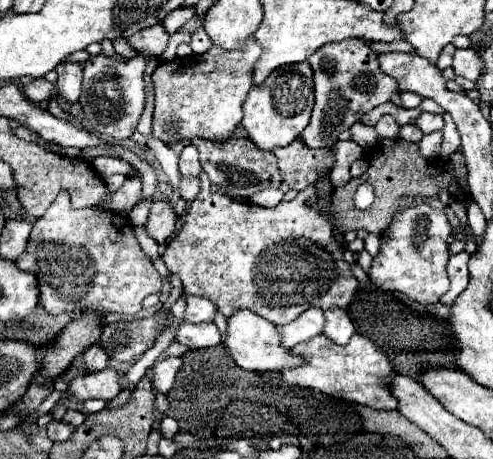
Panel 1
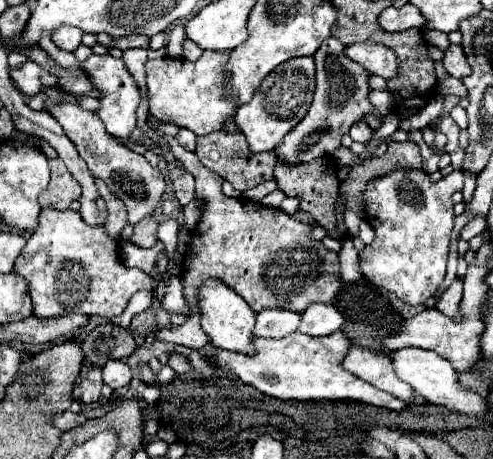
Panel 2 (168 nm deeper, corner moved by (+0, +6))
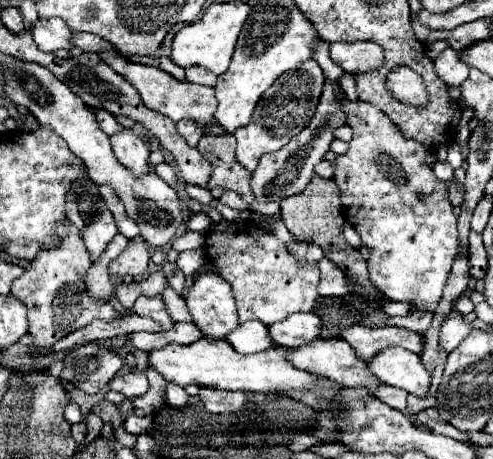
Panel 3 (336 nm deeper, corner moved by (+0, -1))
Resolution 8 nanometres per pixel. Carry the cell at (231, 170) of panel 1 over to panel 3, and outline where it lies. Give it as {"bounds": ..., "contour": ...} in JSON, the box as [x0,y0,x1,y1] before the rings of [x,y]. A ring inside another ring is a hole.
{"bounds":[198,134,254,204],"contour":[[[204,134],[198,142],[198,152],[212,164],[212,176],[208,188],[226,188],[234,190],[246,204],[254,202],[254,194],[250,188],[252,172],[248,172],[236,160],[236,138],[232,134],[212,136]]]}

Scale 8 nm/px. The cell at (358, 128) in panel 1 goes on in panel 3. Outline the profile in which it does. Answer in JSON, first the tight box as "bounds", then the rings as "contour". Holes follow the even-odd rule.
{"bounds":[334,96,460,312],"contour":[[[342,96],[342,106],[354,136],[350,140],[350,150],[334,160],[334,180],[342,192],[344,216],[360,234],[362,246],[370,252],[368,278],[386,298],[434,312],[460,246],[448,186],[434,176],[430,166],[426,166],[424,158],[428,146],[404,138],[392,120],[388,120],[376,106],[368,102],[348,102],[346,96]]]}

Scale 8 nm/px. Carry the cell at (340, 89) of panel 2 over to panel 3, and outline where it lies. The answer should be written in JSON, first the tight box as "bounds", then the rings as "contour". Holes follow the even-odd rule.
{"bounds":[252,78,346,202],"contour":[[[326,78],[316,114],[312,116],[310,124],[298,136],[294,136],[284,148],[264,154],[260,158],[260,164],[252,176],[252,192],[256,196],[256,202],[278,202],[284,196],[302,192],[308,186],[308,182],[314,176],[314,166],[324,160],[326,152],[330,152],[330,144],[336,140],[334,132],[346,124],[346,112],[342,110],[342,100],[336,100],[336,96],[338,96],[338,82]]]}

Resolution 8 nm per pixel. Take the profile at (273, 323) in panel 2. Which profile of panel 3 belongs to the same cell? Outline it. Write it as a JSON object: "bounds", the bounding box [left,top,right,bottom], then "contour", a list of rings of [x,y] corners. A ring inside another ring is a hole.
{"bounds":[226,320,274,354],"contour":[[[260,320],[244,322],[240,328],[236,328],[236,332],[232,332],[232,336],[226,336],[226,338],[236,348],[236,352],[244,352],[244,354],[262,352],[274,344],[270,338],[268,326],[262,324]]]}

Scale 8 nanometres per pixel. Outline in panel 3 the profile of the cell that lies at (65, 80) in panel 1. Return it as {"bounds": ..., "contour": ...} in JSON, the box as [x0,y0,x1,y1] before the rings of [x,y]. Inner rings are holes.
{"bounds":[32,18,72,52],"contour":[[[60,18],[38,20],[32,26],[32,36],[40,50],[56,52],[56,50],[72,50],[72,32]]]}

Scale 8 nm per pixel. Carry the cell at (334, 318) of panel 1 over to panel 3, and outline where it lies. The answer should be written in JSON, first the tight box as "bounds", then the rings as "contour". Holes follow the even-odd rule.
{"bounds":[268,312,322,348],"contour":[[[310,312],[310,314],[292,314],[282,322],[276,322],[268,328],[272,332],[274,344],[300,348],[304,344],[310,344],[312,340],[320,338],[322,332],[322,320]]]}

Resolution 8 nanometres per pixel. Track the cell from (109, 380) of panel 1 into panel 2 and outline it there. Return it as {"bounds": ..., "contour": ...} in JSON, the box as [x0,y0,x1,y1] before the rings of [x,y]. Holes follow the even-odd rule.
{"bounds":[102,361,134,391],"contour":[[[108,361],[102,369],[102,375],[104,375],[104,383],[114,391],[130,385],[130,381],[134,379],[132,367],[126,365],[124,361]]]}

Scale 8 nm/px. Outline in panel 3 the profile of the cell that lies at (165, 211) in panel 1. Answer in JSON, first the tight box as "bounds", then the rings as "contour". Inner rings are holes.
{"bounds":[110,240,150,276],"contour":[[[130,240],[126,250],[110,262],[110,274],[120,276],[140,276],[146,272],[150,262],[150,250],[144,240]]]}

